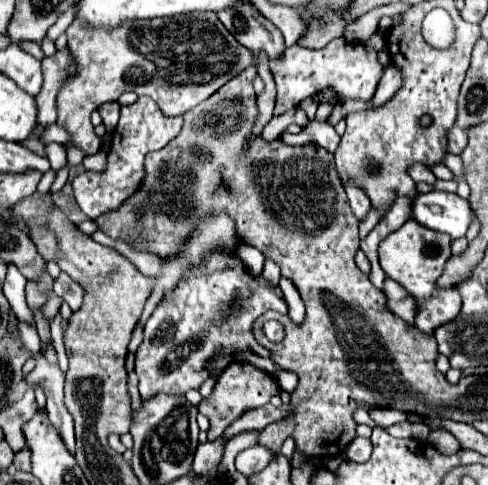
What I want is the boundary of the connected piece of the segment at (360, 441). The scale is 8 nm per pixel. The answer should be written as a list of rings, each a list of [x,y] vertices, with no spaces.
[[[354,438],[346,446],[346,458],[354,462],[366,462],[372,454],[372,440],[370,438]]]

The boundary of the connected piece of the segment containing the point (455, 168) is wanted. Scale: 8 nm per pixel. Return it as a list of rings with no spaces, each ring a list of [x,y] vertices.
[[[448,154],[444,158],[444,164],[454,172],[456,178],[462,178],[464,176],[464,166],[462,166],[462,158],[458,154]]]

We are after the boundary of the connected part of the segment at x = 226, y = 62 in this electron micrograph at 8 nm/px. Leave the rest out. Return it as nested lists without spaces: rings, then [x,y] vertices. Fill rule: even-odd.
[[[208,12],[152,18],[140,28],[122,26],[110,34],[88,30],[74,20],[66,36],[76,72],[62,82],[56,98],[56,124],[70,134],[66,146],[76,146],[86,156],[96,154],[100,148],[100,138],[90,124],[90,114],[100,104],[114,102],[124,92],[136,92],[138,96],[150,96],[166,116],[182,116],[246,70],[254,60],[254,54],[236,42],[218,16]],[[134,70],[142,76],[132,76]]]

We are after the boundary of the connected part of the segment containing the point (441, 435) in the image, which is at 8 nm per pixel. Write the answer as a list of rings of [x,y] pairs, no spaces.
[[[432,430],[428,442],[442,454],[456,454],[456,450],[460,450],[460,444],[456,442],[454,434],[448,430]]]

